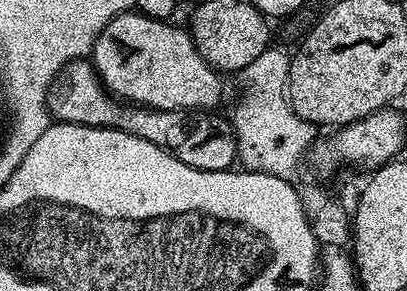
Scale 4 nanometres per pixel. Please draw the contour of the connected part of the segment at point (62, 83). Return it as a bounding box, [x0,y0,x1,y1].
[46,58,238,172]

